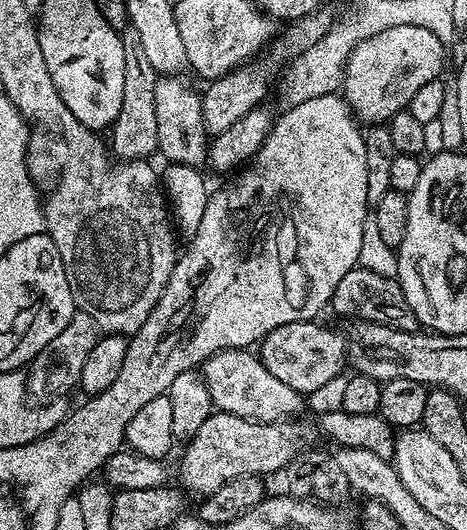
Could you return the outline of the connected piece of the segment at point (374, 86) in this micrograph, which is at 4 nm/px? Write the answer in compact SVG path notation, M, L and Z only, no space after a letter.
M394 26L375 34L365 41L359 41L345 64L343 95L349 107L353 109L358 121L366 125L385 124L396 112L404 112L409 107L411 98L427 82L438 79L445 68L446 45L429 30L420 26Z

